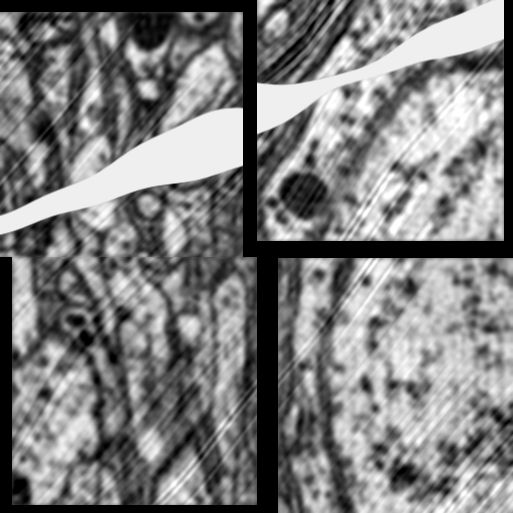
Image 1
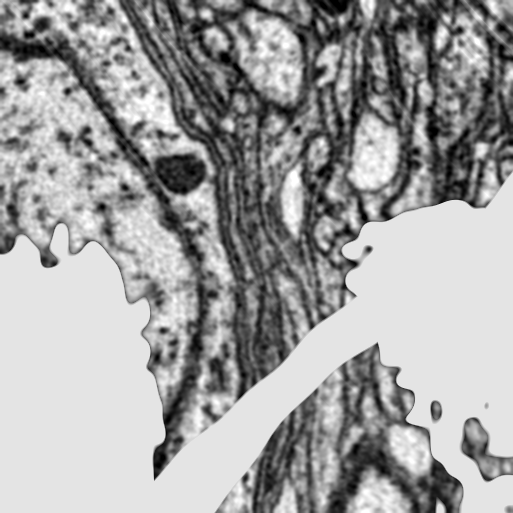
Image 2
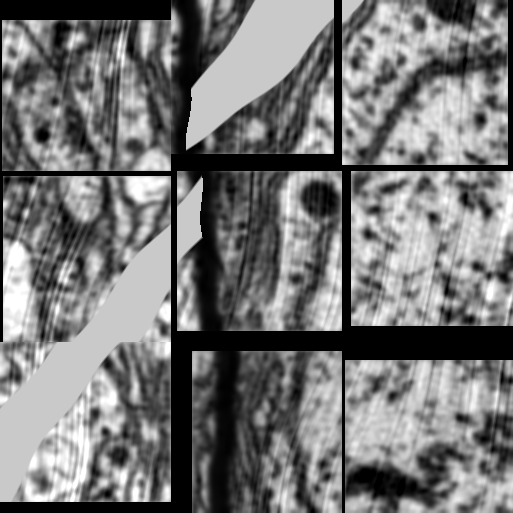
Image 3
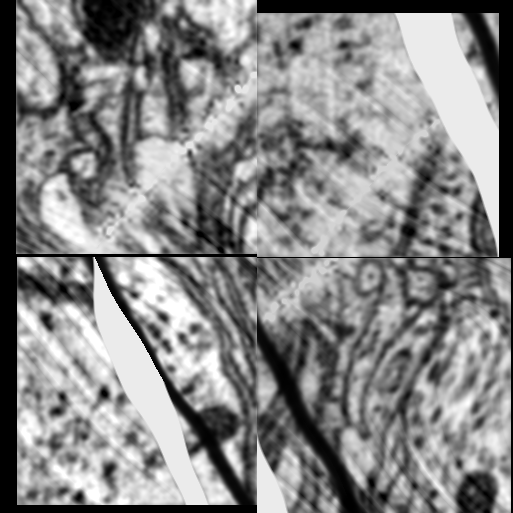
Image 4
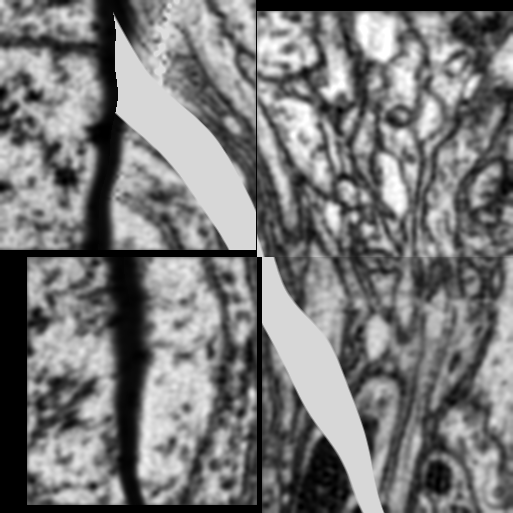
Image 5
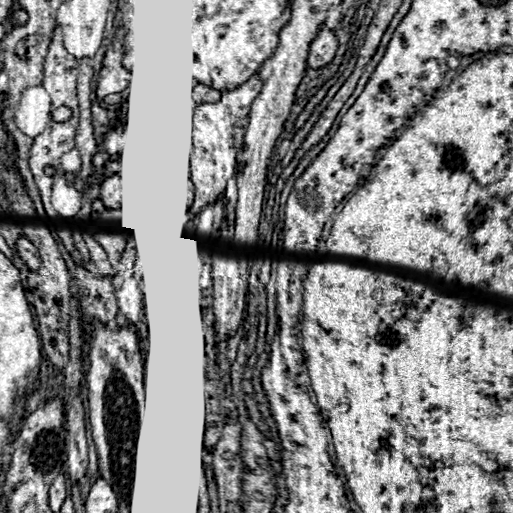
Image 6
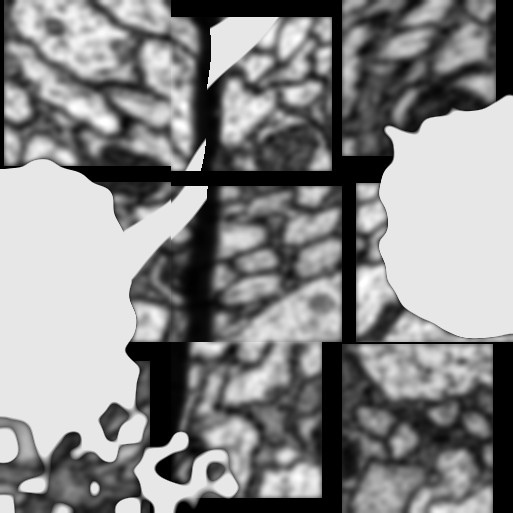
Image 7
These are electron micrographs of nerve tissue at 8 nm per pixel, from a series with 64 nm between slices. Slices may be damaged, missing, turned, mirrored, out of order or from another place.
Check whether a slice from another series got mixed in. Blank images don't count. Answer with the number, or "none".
7

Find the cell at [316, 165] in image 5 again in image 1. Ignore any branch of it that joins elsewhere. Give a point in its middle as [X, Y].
[200, 91]

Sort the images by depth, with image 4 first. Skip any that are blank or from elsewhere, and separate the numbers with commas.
4, 2, 1, 3, 5, 6

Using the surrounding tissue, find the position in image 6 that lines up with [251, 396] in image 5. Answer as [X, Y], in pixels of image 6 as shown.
[280, 370]

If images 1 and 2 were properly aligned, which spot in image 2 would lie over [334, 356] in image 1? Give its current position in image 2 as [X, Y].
[197, 297]

